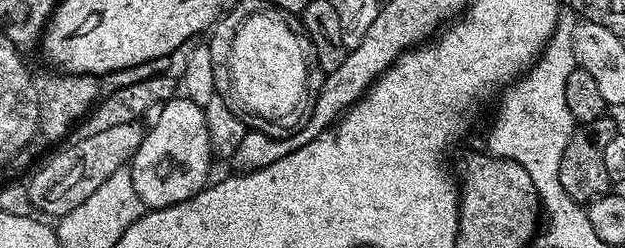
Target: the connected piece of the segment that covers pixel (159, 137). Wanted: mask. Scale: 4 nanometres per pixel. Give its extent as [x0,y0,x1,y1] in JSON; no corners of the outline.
[131,95,215,209]

